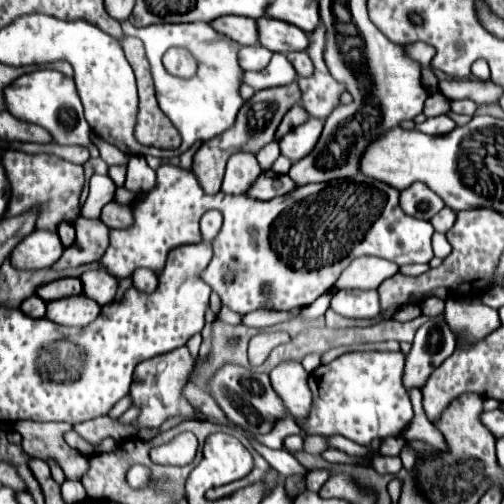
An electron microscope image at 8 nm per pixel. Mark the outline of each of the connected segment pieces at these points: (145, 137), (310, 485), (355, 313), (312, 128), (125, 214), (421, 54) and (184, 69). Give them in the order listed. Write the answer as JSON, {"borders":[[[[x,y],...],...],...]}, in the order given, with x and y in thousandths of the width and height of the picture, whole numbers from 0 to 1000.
{"borders":[[[[300,143],[268,147],[268,155],[276,175],[276,226],[268,246],[272,282],[308,294],[351,294],[359,286],[359,270],[312,210]]],[[[645,931],[611,937],[605,946],[607,968],[611,972],[631,976],[637,964],[651,952],[655,942],[655,935]]],[[[669,575],[657,615],[685,631],[740,631],[756,619],[748,575]]],[[[613,234],[609,242],[601,242],[589,254],[573,258],[573,266],[565,266],[554,278],[558,306],[565,306],[569,313],[577,313],[577,321],[597,317],[629,286],[629,274],[633,274],[637,258],[641,258],[641,238]]],[[[216,401],[200,417],[200,440],[212,448],[256,448],[256,409]]],[[[823,83],[812,91],[812,111],[823,115],[835,131],[847,131],[855,123],[855,115],[863,111],[863,95],[851,91],[851,87],[839,87],[839,83]]],[[[339,95],[327,103],[323,111],[323,127],[331,135],[335,147],[343,151],[363,151],[363,155],[379,155],[391,139],[391,123],[387,115],[367,99],[367,95]]]]}

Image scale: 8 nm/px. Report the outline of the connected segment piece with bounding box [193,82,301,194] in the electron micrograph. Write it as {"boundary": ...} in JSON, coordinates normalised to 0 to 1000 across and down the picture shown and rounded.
{"boundary":[[[581,163],[573,171],[558,171],[558,175],[530,175],[530,179],[506,183],[506,190],[498,198],[490,198],[482,206],[482,214],[474,218],[470,242],[462,246],[462,254],[454,254],[454,262],[423,274],[415,282],[403,282],[399,294],[391,298],[391,306],[383,313],[383,325],[387,325],[387,345],[391,345],[403,377],[411,385],[431,385],[438,377],[450,317],[470,302],[510,306],[526,286],[534,286],[546,270],[546,258],[550,258],[558,234],[565,230],[573,210],[593,202],[593,194],[597,194],[597,183],[589,175],[589,163]]]}

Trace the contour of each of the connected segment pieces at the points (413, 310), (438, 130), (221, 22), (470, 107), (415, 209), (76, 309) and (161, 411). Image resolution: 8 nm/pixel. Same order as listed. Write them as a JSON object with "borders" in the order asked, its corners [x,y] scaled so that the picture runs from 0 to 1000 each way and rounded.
{"borders":[[[[810,603],[800,607],[800,611],[792,611],[784,623],[780,623],[780,631],[784,635],[817,635],[833,627],[837,617],[827,603]]],[[[863,230],[863,234],[847,234],[839,246],[827,246],[827,258],[843,266],[883,266],[883,262],[895,262],[899,254],[903,254],[903,242],[891,230]]],[[[438,32],[438,36],[423,40],[419,52],[431,63],[474,83],[478,91],[510,91],[514,87],[514,60],[510,60],[510,44],[502,36]]],[[[899,198],[895,202],[895,218],[907,222],[907,226],[931,226],[931,230],[938,230],[942,214],[946,214],[946,206],[938,198]]],[[[823,361],[819,369],[804,373],[792,393],[792,409],[804,425],[831,433],[831,437],[851,437],[859,425],[867,425],[883,405],[879,397],[859,385],[839,361]]],[[[165,583],[153,591],[125,591],[93,603],[93,631],[117,647],[177,647],[196,627],[196,619],[200,607]]],[[[363,687],[363,690],[351,690],[351,694],[339,694],[331,702],[319,702],[319,706],[308,706],[300,714],[288,714],[280,718],[272,730],[268,730],[268,742],[264,742],[264,762],[260,762],[260,794],[264,794],[264,806],[276,810],[276,825],[268,833],[268,845],[272,845],[272,857],[280,853],[308,853],[315,849],[331,829],[339,825],[375,825],[383,821],[383,810],[379,802],[371,798],[371,790],[363,790],[363,770],[375,754],[375,742],[387,726],[387,710],[375,702],[375,694]]]]}

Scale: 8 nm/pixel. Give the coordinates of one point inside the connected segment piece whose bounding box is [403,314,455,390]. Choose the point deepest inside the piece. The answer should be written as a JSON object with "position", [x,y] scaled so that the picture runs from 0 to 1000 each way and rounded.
{"position":[861,677]}

